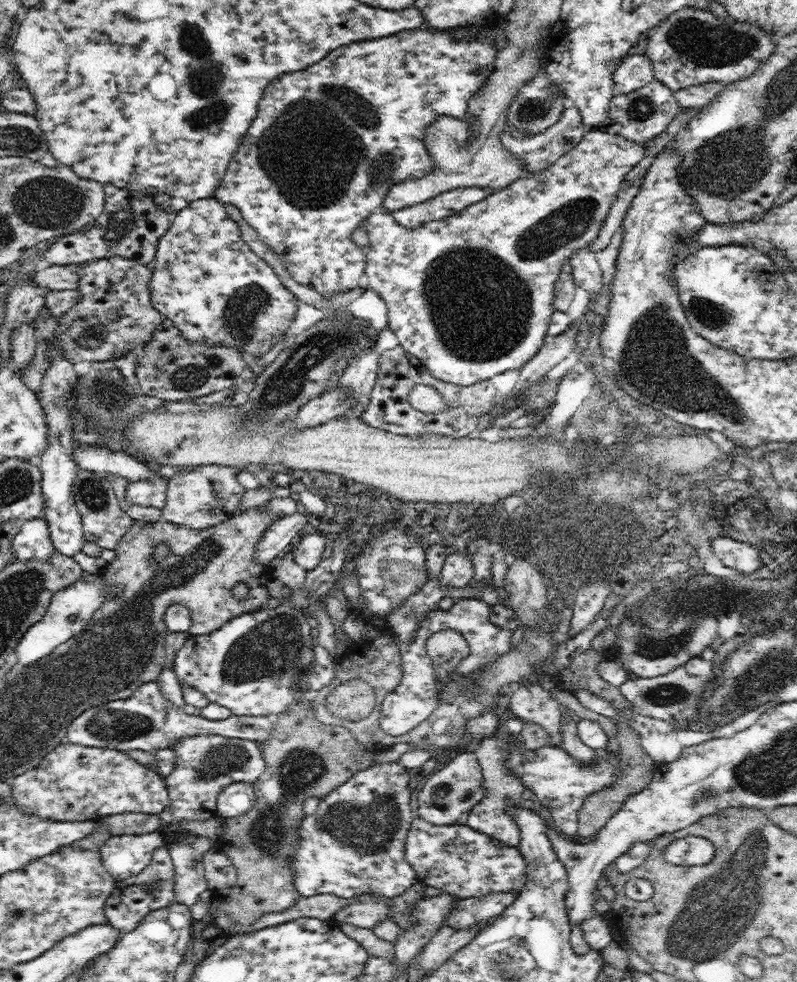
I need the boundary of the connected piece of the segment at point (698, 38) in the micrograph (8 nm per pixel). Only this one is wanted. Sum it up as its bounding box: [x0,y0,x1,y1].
[645,4,778,92]

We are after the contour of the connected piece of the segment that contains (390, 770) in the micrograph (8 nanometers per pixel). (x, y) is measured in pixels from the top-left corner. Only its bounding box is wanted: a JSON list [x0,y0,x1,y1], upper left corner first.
[289,759,417,899]

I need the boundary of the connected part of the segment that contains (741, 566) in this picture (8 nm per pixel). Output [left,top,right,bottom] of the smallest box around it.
[711,538,761,575]

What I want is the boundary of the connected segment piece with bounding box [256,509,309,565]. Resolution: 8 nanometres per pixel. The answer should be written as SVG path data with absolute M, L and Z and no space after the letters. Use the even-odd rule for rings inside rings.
M302 509L272 522L258 542L256 561L270 565L276 557L292 550L292 540L296 536L302 536L307 529L309 529L308 516Z

